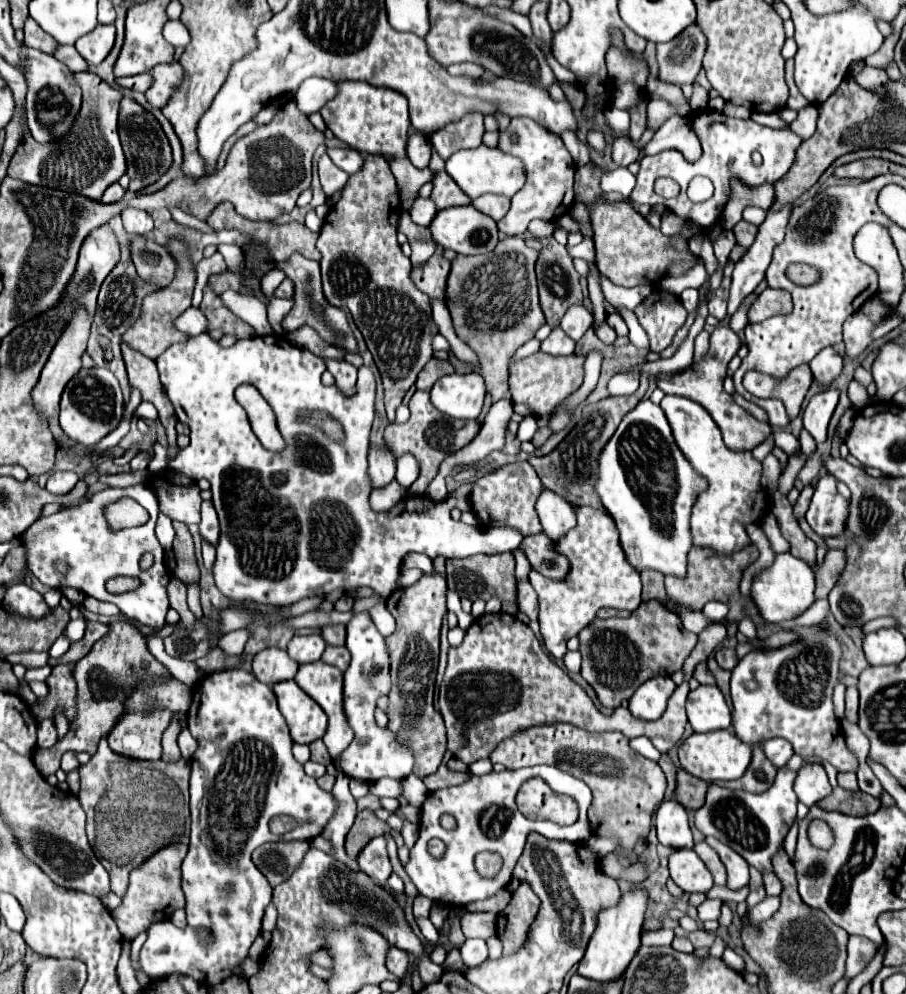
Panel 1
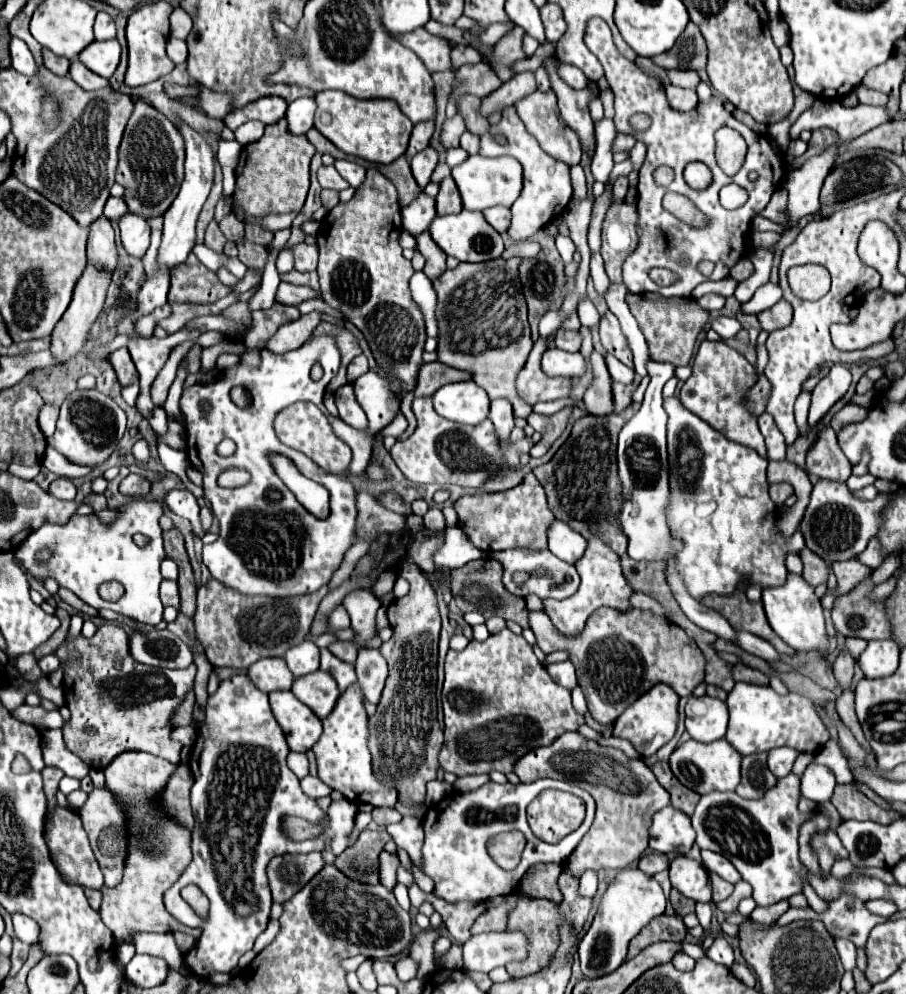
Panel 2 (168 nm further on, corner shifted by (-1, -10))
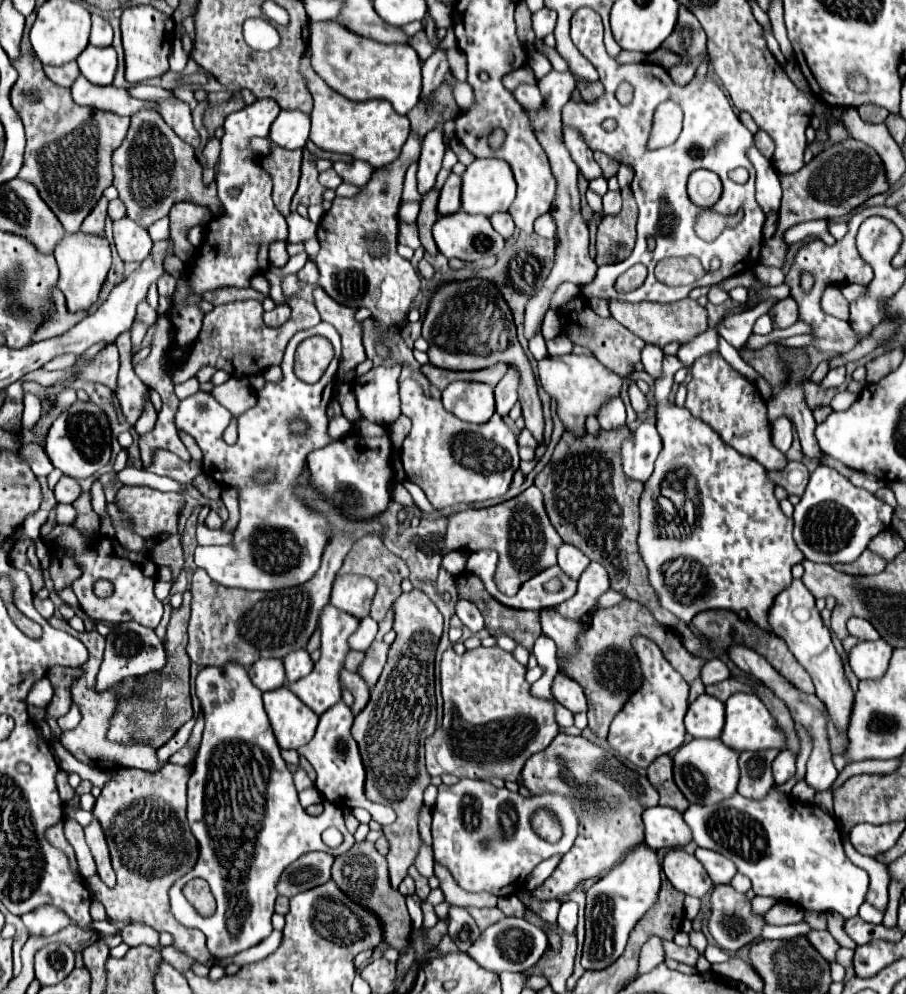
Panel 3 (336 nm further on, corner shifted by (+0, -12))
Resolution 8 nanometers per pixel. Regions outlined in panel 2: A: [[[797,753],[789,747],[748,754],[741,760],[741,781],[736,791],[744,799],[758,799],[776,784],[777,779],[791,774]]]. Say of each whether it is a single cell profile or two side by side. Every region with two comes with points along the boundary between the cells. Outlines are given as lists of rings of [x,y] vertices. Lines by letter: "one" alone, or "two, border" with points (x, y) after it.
A: two, border (769, 751), (766, 756), (766, 765), (777, 778)

